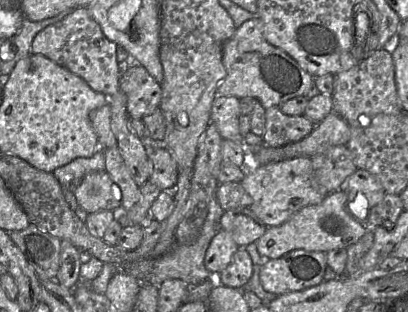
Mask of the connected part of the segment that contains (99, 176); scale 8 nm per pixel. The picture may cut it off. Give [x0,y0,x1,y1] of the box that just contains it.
[74,171,120,214]

